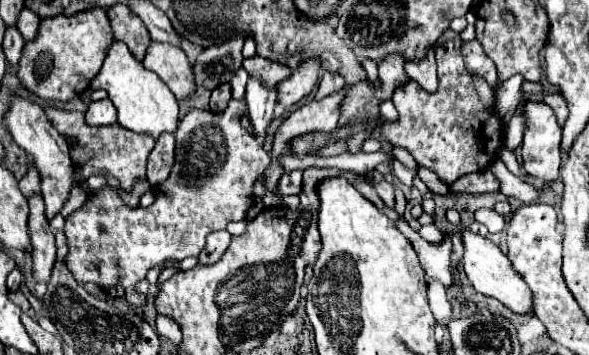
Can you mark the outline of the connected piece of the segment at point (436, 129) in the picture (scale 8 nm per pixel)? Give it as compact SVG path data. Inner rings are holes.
M460 37L448 39L436 47L436 65L438 65L438 91L428 93L412 79L408 79L406 85L398 85L398 91L394 91L394 97L392 97L392 103L398 109L398 119L388 121L382 117L376 117L376 129L380 129L380 135L390 143L392 149L402 147L402 149L410 151L410 155L416 159L416 163L420 167L434 171L446 185L450 185L458 177L468 175L468 173L480 173L494 163L494 157L496 157L498 149L502 147L504 125L502 125L502 117L498 113L496 95L494 95L494 101L488 105L478 97L478 91L476 91L474 81L472 81L474 75L464 65L462 39ZM488 143L490 143L490 159L480 159L480 155Z

